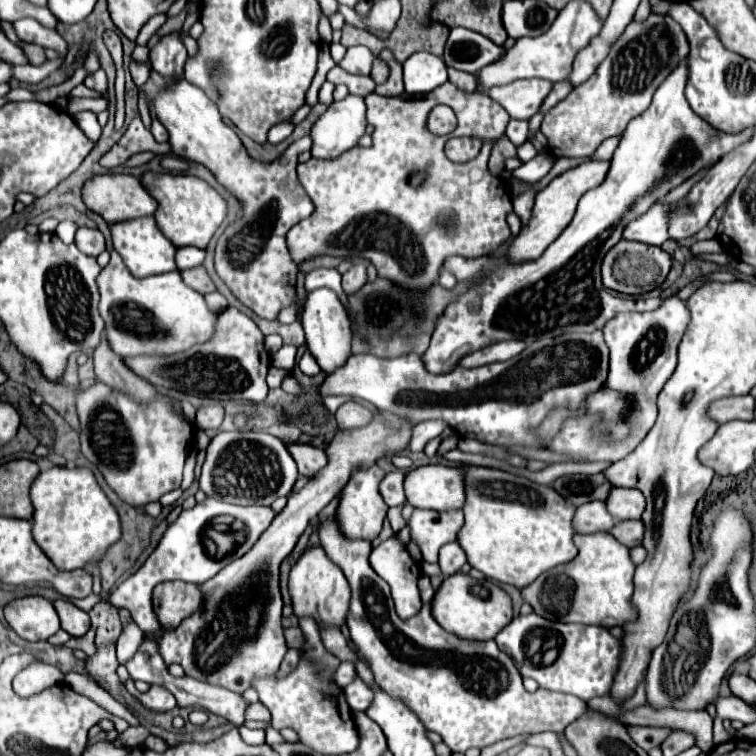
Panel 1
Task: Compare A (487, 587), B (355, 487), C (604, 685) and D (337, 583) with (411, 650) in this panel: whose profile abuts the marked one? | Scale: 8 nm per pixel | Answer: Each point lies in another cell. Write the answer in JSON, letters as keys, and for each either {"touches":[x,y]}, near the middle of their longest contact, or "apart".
{"A":{"touches":[451,632]},"B":{"touches":[345,533]},"C":{"touches":[509,657]},"D":{"touches":[343,575]}}

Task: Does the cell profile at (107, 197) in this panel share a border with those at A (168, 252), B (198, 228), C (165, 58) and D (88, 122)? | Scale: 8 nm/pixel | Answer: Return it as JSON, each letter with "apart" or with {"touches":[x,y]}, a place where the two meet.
{"A":{"touches":[132,219]},"B":{"touches":[150,195]},"C":"apart","D":"apart"}

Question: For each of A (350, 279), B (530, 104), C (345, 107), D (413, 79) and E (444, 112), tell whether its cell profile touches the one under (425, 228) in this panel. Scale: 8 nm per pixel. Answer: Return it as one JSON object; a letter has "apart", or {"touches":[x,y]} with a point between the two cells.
{"A":{"touches":[360,259]},"B":{"touches":[499,104]},"C":{"touches":[334,157]},"D":{"touches":[427,92]},"E":{"touches":[427,118]}}

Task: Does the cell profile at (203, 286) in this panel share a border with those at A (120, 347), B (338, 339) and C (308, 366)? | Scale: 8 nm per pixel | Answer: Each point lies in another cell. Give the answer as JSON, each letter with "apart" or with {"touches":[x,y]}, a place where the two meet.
{"A":{"touches":[189,285]},"B":"apart","C":"apart"}

